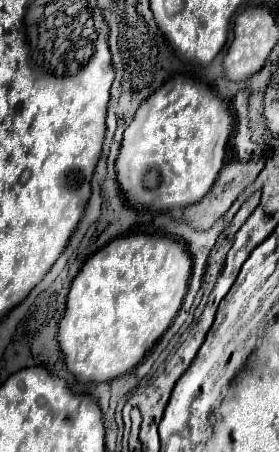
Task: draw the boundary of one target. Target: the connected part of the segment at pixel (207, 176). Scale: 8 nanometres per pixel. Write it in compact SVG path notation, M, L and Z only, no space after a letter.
M177 75L151 94L123 132L117 158L117 180L129 204L137 210L185 208L205 196L225 160L225 146L233 132L227 104L209 86Z

